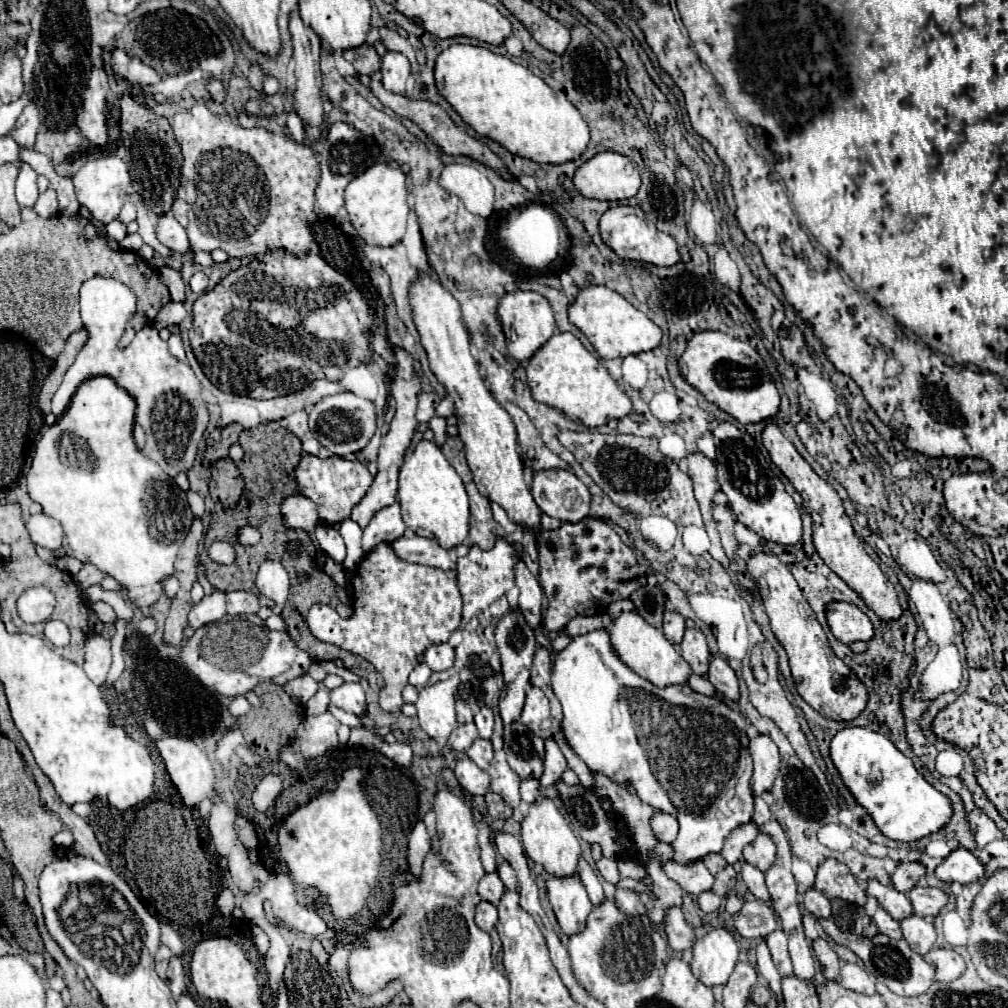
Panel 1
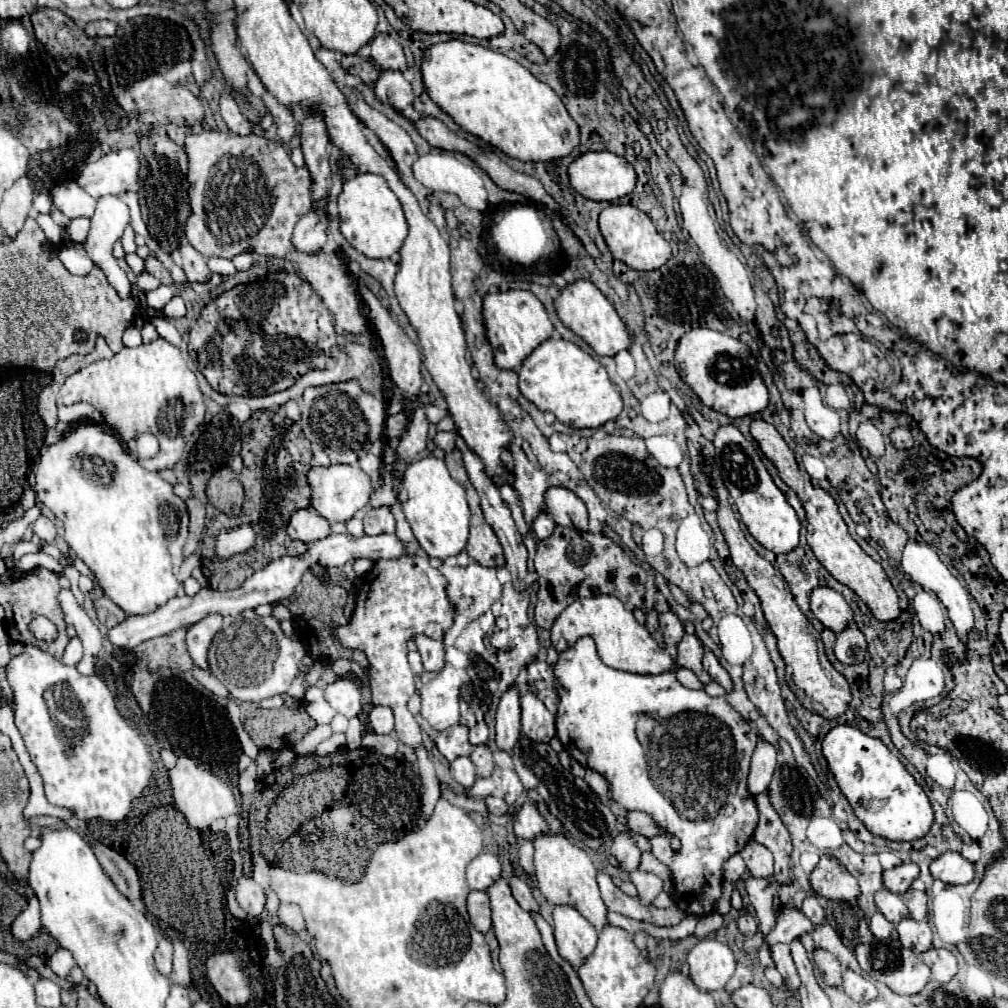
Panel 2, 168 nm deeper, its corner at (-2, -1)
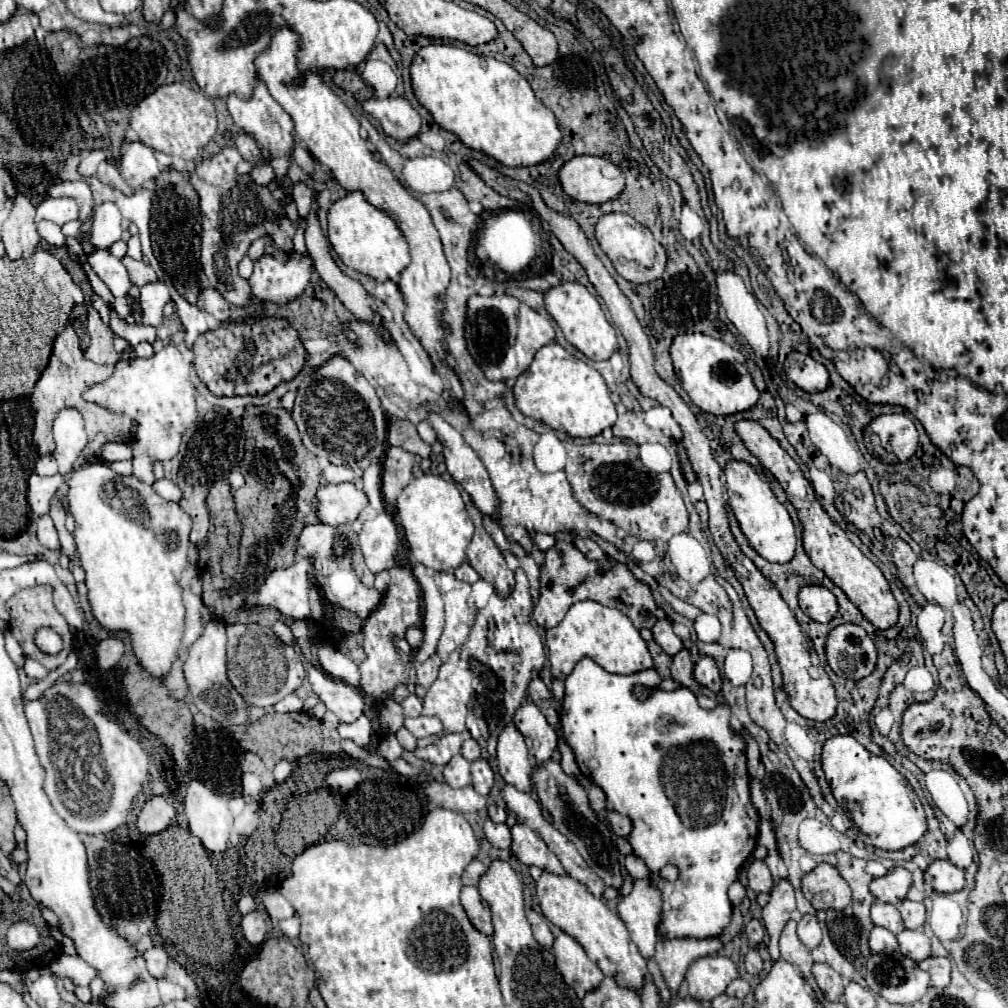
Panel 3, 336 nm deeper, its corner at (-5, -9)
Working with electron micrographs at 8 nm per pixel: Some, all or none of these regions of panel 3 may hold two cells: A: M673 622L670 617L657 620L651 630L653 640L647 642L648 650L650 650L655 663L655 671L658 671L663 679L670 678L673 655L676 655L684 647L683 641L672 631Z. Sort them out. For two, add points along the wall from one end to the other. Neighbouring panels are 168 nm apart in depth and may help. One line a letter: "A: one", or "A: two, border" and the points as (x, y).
A: two, border (653, 640), (664, 653), (672, 658)

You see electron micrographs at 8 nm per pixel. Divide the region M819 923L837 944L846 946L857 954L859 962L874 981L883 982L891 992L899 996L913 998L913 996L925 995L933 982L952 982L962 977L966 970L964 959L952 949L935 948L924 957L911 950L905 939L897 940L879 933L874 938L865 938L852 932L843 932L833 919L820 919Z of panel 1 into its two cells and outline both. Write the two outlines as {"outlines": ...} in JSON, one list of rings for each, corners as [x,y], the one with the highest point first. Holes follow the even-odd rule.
{"outlines":[[[[820,919],[819,923],[837,944],[846,946],[857,954],[859,962],[874,981],[883,982],[891,992],[895,992],[899,996],[913,998],[913,996],[925,995],[929,987],[936,981],[935,968],[924,960],[924,956],[911,950],[905,939],[897,940],[879,933],[874,938],[865,938],[852,934],[852,932],[843,932],[836,926],[833,919]]],[[[935,948],[925,955],[924,960],[935,968],[936,981],[940,982],[952,982],[962,977],[966,970],[964,959],[952,949]]]]}

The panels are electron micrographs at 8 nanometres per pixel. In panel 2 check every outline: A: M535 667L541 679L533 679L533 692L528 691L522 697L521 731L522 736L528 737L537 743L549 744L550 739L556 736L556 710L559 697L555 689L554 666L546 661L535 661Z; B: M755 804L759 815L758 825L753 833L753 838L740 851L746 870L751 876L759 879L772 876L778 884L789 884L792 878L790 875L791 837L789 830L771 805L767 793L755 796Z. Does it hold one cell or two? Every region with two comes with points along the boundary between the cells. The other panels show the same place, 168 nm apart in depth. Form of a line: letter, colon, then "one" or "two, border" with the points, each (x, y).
A: two, border (533, 691), (544, 704), (554, 715)
B: two, border (752, 839), (759, 842), (772, 854), (772, 875)

